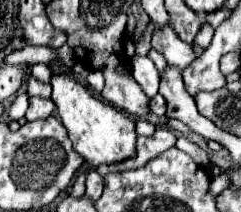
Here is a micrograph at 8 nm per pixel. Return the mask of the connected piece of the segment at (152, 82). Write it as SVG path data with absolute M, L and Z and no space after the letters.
M133 56L131 66L133 66L133 77L143 86L143 92L149 98L155 96L159 90L159 72L155 64L147 56Z

